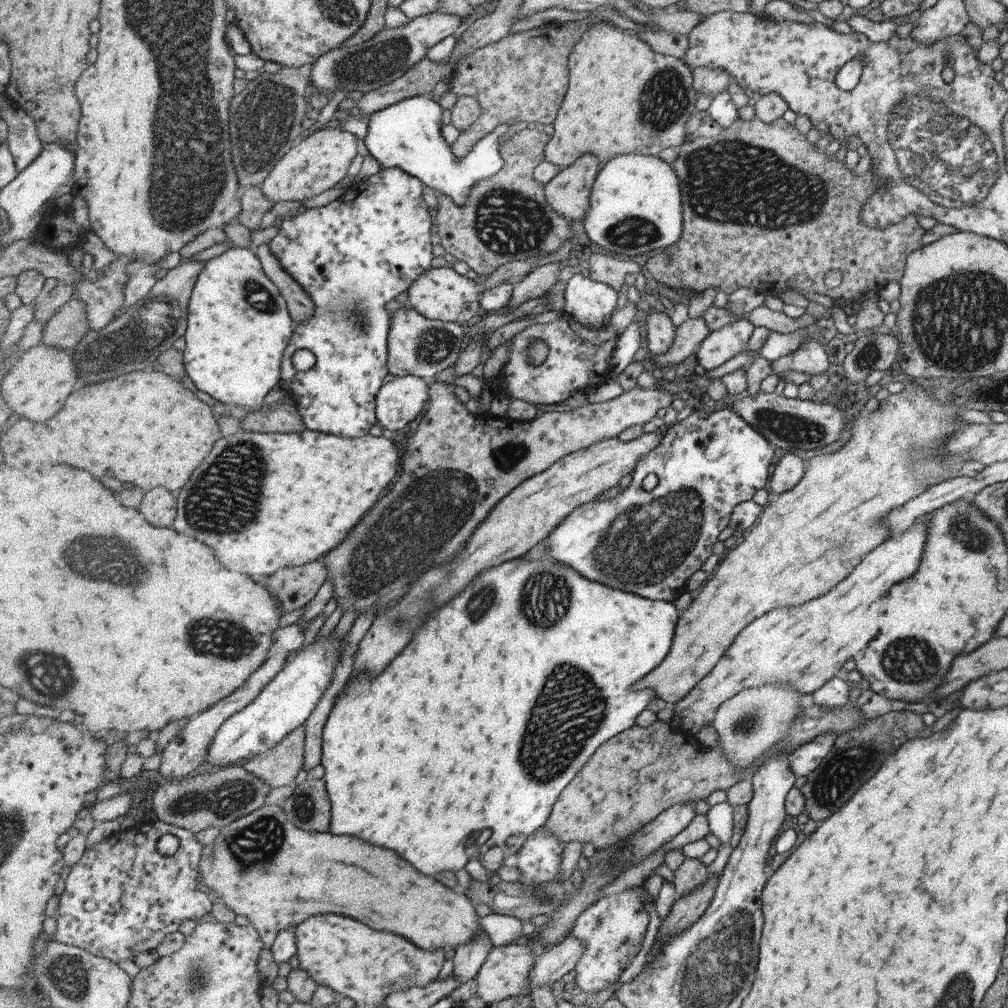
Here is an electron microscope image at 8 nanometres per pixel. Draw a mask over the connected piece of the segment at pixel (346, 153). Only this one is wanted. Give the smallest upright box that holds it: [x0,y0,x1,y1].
[262,127,359,202]

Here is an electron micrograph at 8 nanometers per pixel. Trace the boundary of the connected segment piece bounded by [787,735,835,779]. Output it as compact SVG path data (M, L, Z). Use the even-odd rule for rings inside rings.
M819 735L808 743L799 745L788 754L787 764L796 778L810 775L829 752L835 735Z

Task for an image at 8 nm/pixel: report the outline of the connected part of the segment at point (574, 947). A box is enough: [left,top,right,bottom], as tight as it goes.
[529,934,585,988]

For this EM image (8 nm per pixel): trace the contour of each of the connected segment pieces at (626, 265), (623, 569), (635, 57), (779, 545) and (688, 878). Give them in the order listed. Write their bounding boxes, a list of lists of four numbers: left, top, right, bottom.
[[588,253,642,291],[545,405,773,602],[546,21,699,169],[634,382,984,705],[674,858,710,898]]

